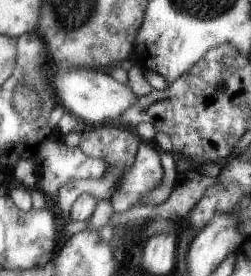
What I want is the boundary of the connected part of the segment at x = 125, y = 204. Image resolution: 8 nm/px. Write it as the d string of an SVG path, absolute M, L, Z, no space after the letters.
M142 142L137 150L137 158L130 169L122 175L122 181L115 187L110 201L118 213L140 206L140 197L152 191L164 176L160 151L154 142Z

